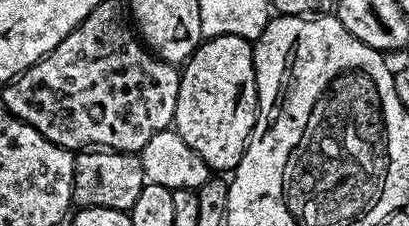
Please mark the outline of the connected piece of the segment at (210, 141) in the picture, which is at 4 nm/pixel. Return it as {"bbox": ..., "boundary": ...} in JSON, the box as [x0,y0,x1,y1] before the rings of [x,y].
{"bbox":[174,34,258,174],"boundary":[[[233,34],[204,39],[181,68],[174,131],[212,170],[227,174],[241,162],[258,115],[252,41]]]}

